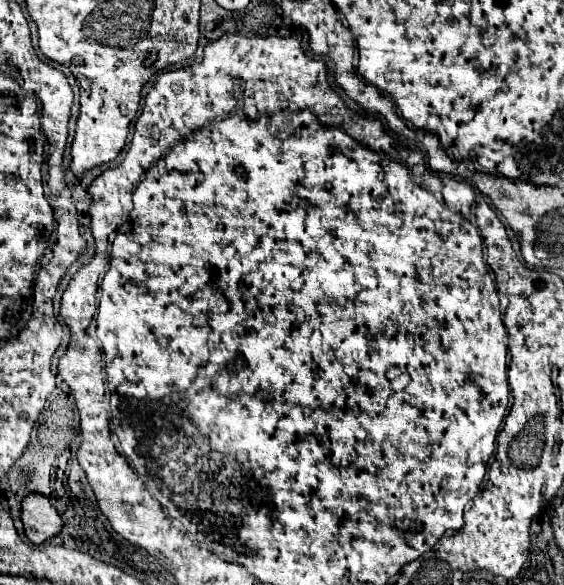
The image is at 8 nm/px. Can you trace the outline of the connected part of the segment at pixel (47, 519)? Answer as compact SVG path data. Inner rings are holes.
M29 494L21 506L21 518L29 542L43 544L63 530L61 514L43 494Z

